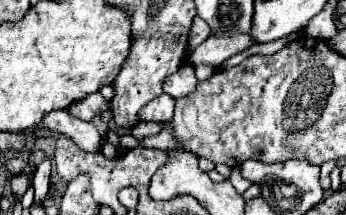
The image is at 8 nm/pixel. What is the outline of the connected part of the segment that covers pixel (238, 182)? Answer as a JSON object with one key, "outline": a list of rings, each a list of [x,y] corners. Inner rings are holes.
{"outline":[[[235,166],[232,168],[231,177],[229,180],[240,194],[243,194],[252,185],[251,181],[243,178],[241,175],[240,166]]]}

